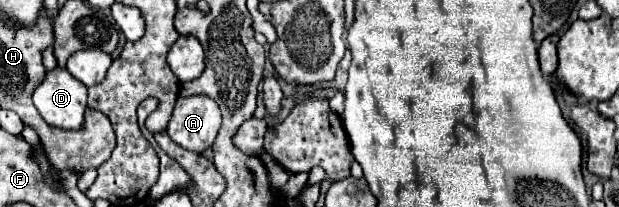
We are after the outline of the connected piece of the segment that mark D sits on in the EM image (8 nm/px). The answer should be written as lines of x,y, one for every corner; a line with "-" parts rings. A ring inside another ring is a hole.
65,68
47,72
33,94
35,108
43,120
55,128
79,130
87,108
87,88

